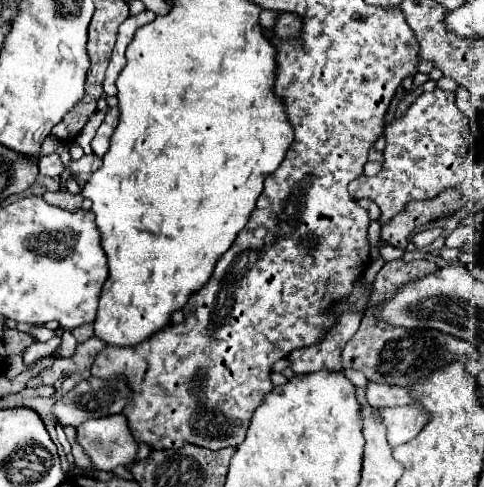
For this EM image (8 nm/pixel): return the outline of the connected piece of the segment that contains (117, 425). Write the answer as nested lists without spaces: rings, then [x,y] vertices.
[[[108,415],[82,423],[82,427],[78,427],[78,443],[96,465],[96,471],[112,471],[118,465],[128,465],[138,451],[122,415]]]

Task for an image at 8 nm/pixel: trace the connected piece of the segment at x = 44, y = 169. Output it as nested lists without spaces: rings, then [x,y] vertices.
[[[46,155],[46,157],[40,157],[40,161],[38,161],[38,169],[40,169],[40,175],[60,177],[62,171],[64,171],[64,163],[60,161],[58,155]]]

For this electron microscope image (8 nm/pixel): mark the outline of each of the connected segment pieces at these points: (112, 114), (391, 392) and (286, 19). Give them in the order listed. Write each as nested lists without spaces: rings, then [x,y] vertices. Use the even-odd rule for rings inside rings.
[[[112,107],[112,109],[108,111],[104,123],[100,125],[96,137],[92,139],[92,153],[94,153],[94,155],[102,157],[102,155],[108,151],[108,147],[110,147],[110,137],[112,137],[112,133],[114,133],[116,125],[118,125],[118,117],[120,117],[118,107]]]
[[[368,383],[366,385],[366,399],[374,409],[414,403],[414,397],[412,397],[410,389],[392,387],[392,385],[380,385],[380,383]]]
[[[280,13],[278,21],[274,25],[274,33],[282,39],[294,39],[302,29],[302,19],[294,13]]]

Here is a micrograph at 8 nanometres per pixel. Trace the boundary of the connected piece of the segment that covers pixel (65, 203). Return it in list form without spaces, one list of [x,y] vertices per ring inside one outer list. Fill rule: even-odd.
[[[46,191],[44,201],[66,211],[78,211],[82,207],[82,195],[72,195],[68,191]]]

